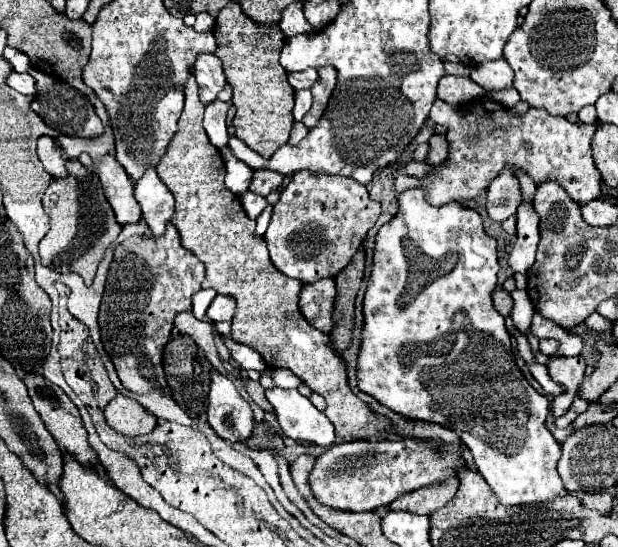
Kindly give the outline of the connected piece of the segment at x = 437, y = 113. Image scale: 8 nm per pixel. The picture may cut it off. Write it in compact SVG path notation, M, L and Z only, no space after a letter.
M438 98L430 110L430 118L436 124L448 128L446 138L450 142L450 156L446 166L434 168L434 174L424 180L396 172L396 192L402 192L410 186L422 186L426 190L428 202L436 206L452 200L472 200L482 194L490 180L500 174L502 166L510 162L514 172L526 170L536 184L556 180L578 204L586 204L600 196L602 178L594 166L590 148L590 138L596 130L594 124L578 126L540 108L530 108L524 116L512 116L504 106L488 98L476 98L464 106L450 106Z

